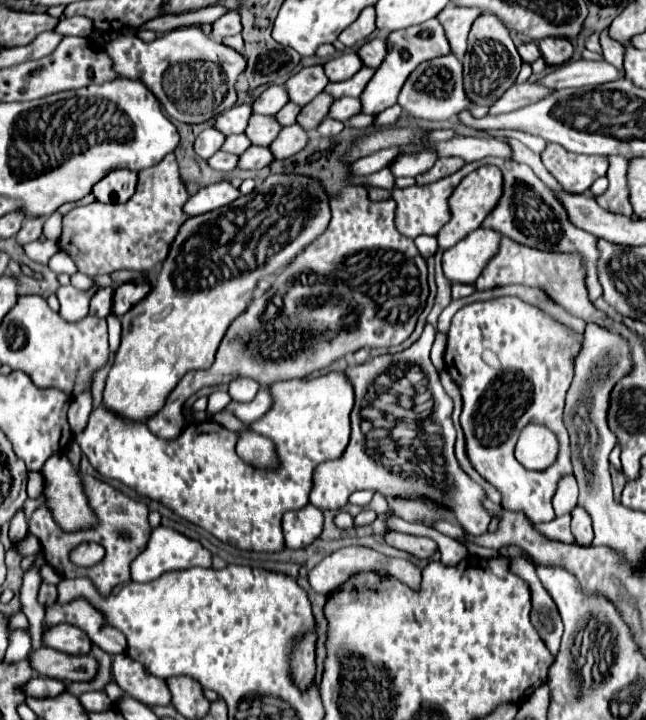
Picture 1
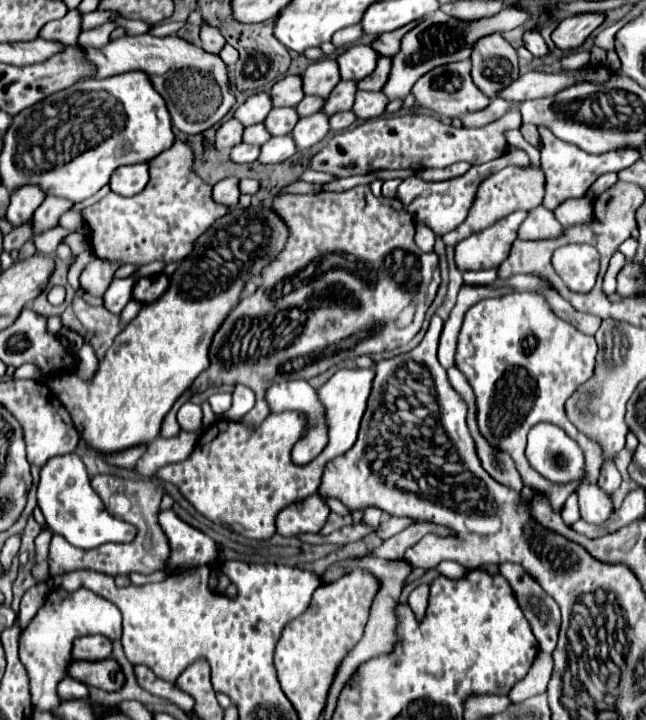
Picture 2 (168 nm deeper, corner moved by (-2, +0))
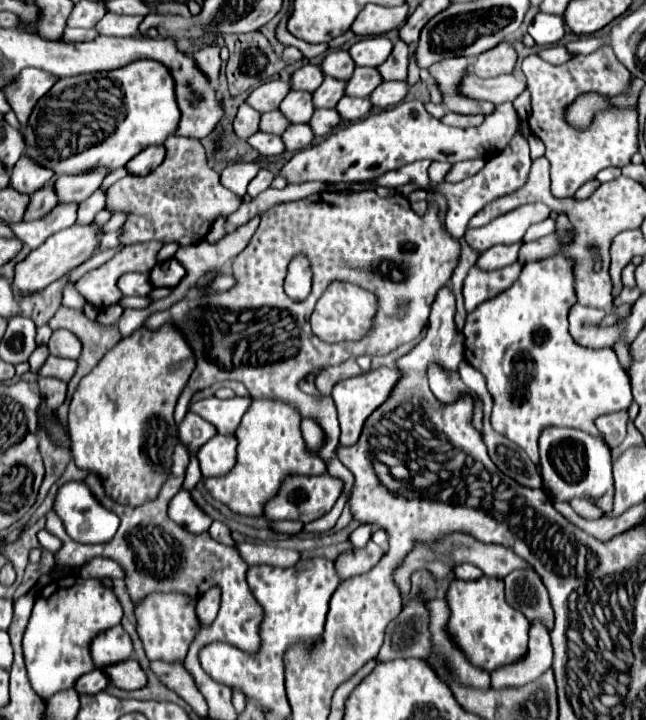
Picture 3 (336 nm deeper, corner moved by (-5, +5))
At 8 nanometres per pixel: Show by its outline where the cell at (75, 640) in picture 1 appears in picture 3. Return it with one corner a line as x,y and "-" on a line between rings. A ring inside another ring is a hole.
122,626
104,630
92,640
90,654
92,654
96,668
104,668
104,666
128,660
132,656
130,636
124,632

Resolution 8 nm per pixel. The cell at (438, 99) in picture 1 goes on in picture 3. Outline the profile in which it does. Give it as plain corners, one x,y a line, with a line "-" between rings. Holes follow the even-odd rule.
450,58
430,66
430,76
436,80
438,90
444,96
444,106
458,114
490,114
494,110
492,102
472,100
460,96
460,80
468,72
468,58

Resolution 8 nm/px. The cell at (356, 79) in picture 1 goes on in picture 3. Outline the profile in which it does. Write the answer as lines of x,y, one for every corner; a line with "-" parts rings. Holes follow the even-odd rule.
398,40
392,48
392,54
388,56
388,60
378,68
382,80
406,80
408,74
408,44
404,44
402,40

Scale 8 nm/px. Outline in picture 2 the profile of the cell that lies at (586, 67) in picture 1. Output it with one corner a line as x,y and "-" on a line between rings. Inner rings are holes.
529,71
525,75
521,75
517,81
513,81
513,85
507,85
501,91
497,91
497,97
505,99
505,101
519,101
521,103
525,99
555,95
561,89
567,89
575,83
577,83
577,79
569,71
563,75
547,75
547,73

